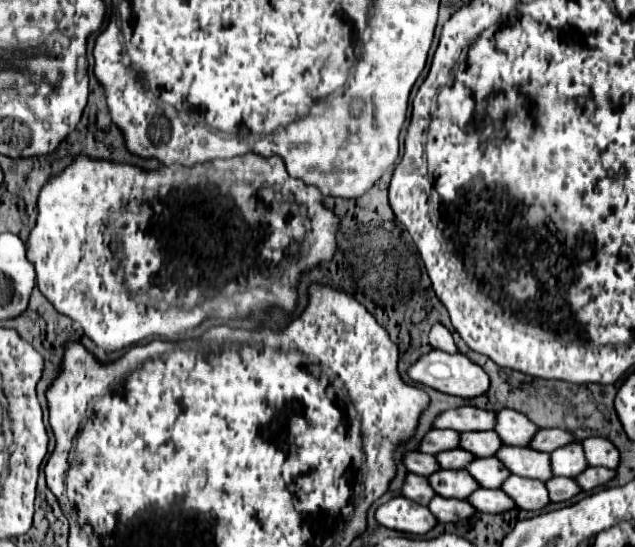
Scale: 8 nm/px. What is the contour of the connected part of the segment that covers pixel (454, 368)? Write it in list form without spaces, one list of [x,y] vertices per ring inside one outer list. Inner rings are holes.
[[[433,349],[433,351],[425,353],[423,357],[419,357],[415,363],[411,363],[407,369],[407,375],[415,383],[421,383],[425,387],[437,389],[447,395],[465,397],[465,399],[479,397],[489,389],[489,377],[477,363],[469,361],[463,353],[443,353],[441,349]]]

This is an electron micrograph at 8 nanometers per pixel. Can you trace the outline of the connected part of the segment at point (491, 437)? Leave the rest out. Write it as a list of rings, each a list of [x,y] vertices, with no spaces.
[[[465,431],[459,437],[459,447],[475,457],[489,457],[497,451],[501,439],[493,431]]]

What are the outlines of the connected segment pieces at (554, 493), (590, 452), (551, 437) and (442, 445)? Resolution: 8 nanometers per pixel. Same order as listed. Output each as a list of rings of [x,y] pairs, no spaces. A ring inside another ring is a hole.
[[[551,477],[549,481],[545,481],[545,487],[549,491],[551,501],[569,501],[573,495],[581,491],[575,479],[567,479],[567,477]]]
[[[589,437],[583,441],[583,451],[589,467],[607,467],[615,469],[619,461],[619,453],[609,439],[603,437]]]
[[[539,429],[533,439],[529,441],[529,447],[533,447],[535,451],[543,451],[543,453],[551,453],[553,449],[575,441],[571,433],[565,433],[563,429]]]
[[[431,429],[421,439],[419,451],[435,455],[435,453],[445,451],[445,449],[455,449],[457,447],[457,437],[459,437],[459,433],[453,431],[453,429]]]

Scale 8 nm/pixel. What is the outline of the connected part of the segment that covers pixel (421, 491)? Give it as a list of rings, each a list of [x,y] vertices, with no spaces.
[[[407,473],[401,491],[403,491],[403,497],[407,497],[407,499],[419,503],[419,505],[427,505],[429,497],[435,495],[427,477],[421,477],[421,475],[415,475],[415,473]]]

